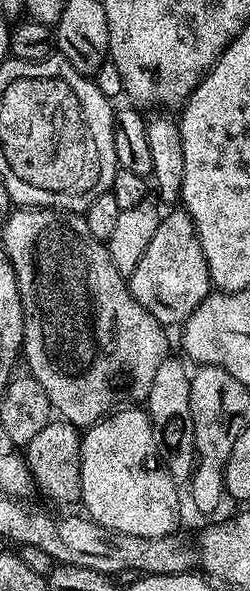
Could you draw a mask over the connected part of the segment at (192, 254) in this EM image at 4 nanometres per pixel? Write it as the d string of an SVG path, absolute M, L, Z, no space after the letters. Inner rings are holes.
M178 207L149 234L150 242L144 247L144 255L136 263L136 271L128 278L130 294L163 327L178 325L197 314L207 304L206 296L212 293L212 282L204 251L194 232L194 224L185 208Z

